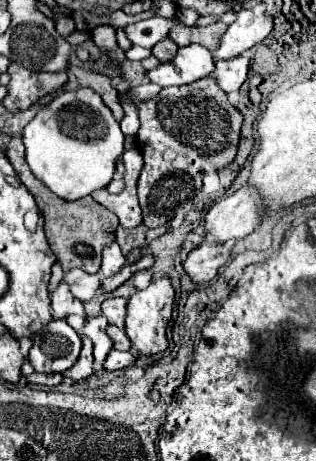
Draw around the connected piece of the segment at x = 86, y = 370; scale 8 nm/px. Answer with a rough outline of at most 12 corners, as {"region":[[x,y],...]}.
{"region":[[82,335],[82,353],[64,377],[86,381],[92,369],[92,341]]}

